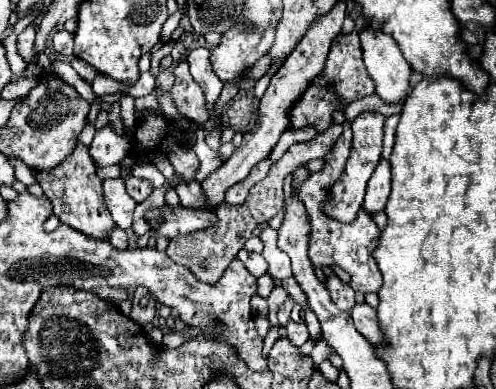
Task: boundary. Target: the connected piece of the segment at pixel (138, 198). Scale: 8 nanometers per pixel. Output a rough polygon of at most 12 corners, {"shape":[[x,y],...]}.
{"shape":[[126,177],[126,191],[142,203],[154,189],[152,183],[138,177]]}

